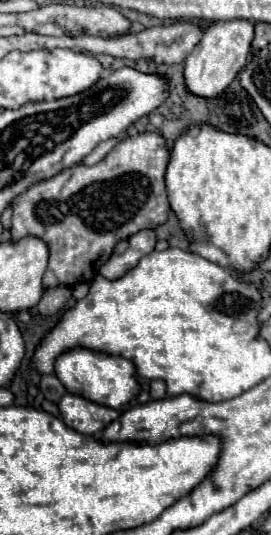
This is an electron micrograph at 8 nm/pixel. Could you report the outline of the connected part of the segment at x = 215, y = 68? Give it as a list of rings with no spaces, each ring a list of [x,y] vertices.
[[[232,19],[232,21],[218,21],[210,25],[200,43],[194,47],[194,51],[186,59],[186,85],[194,95],[200,97],[216,97],[220,95],[240,73],[240,69],[246,65],[250,47],[254,39],[254,23],[246,19]]]

